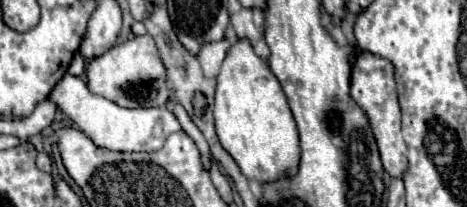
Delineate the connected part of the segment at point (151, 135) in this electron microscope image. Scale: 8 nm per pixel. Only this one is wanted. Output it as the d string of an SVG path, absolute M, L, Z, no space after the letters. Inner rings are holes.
M64 74L64 78L50 92L50 100L56 102L66 116L70 116L82 132L96 144L116 152L152 152L160 150L172 132L180 130L176 116L166 108L120 108L118 104L96 96L88 90L86 82L78 76Z

